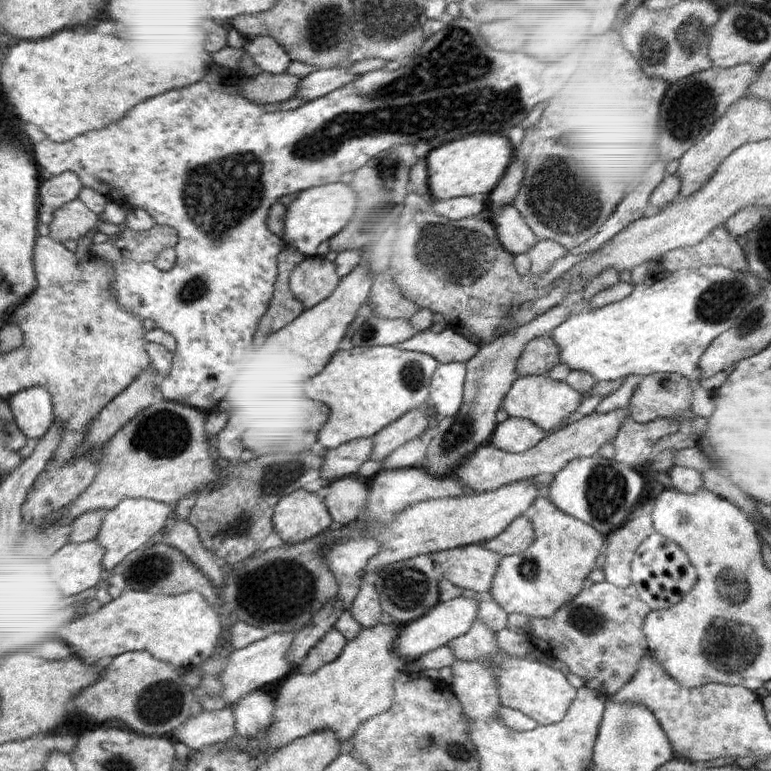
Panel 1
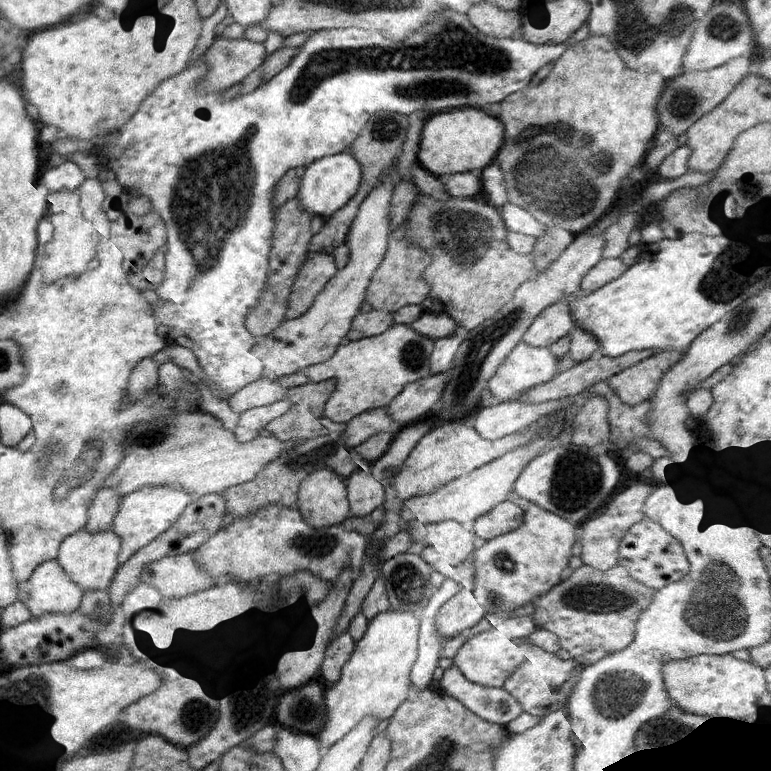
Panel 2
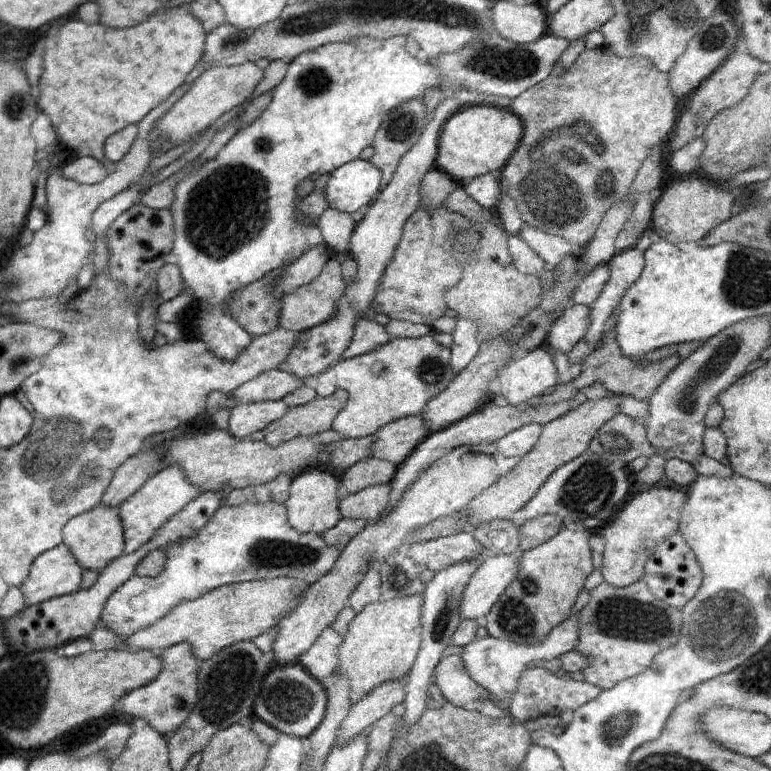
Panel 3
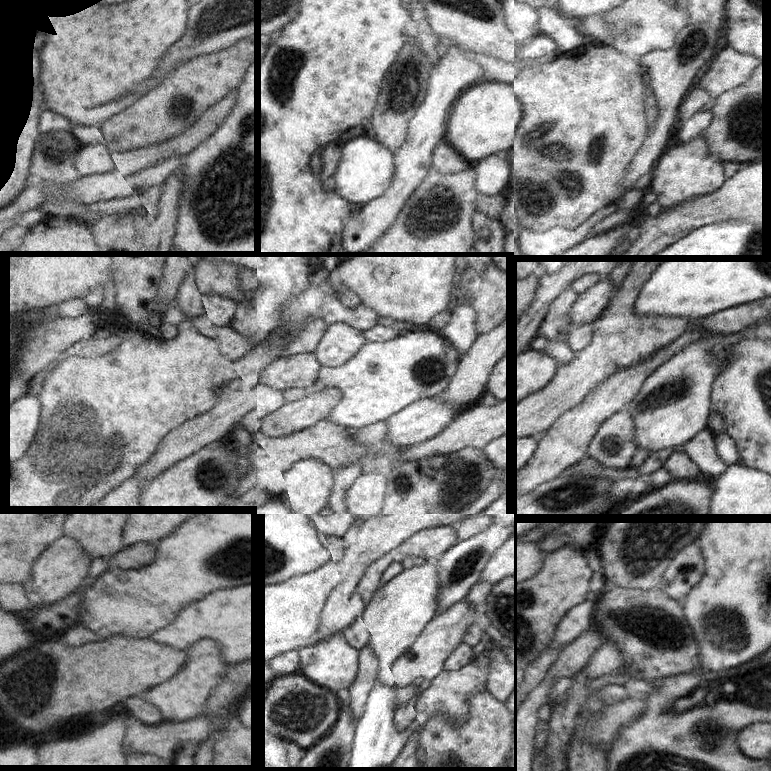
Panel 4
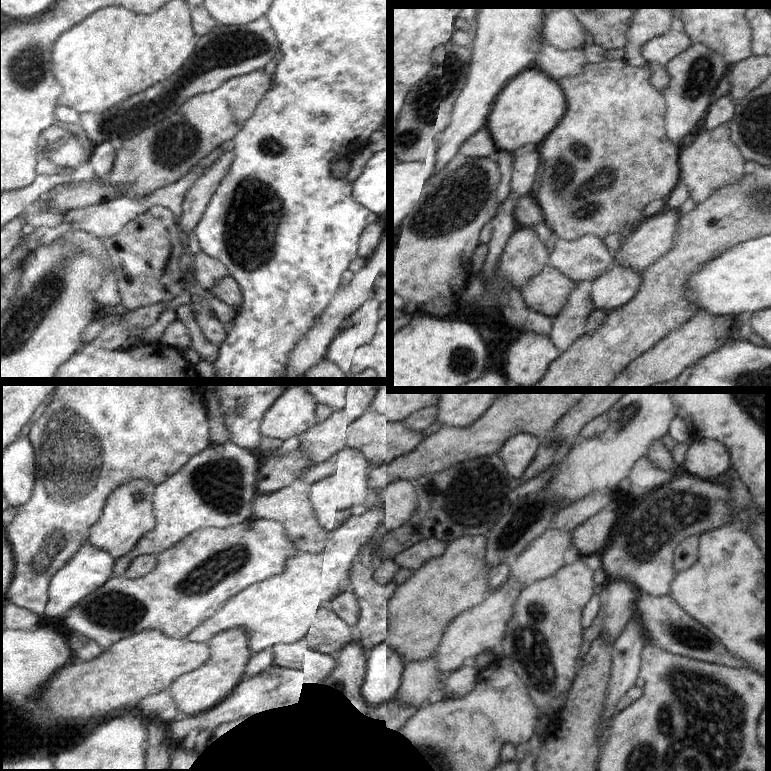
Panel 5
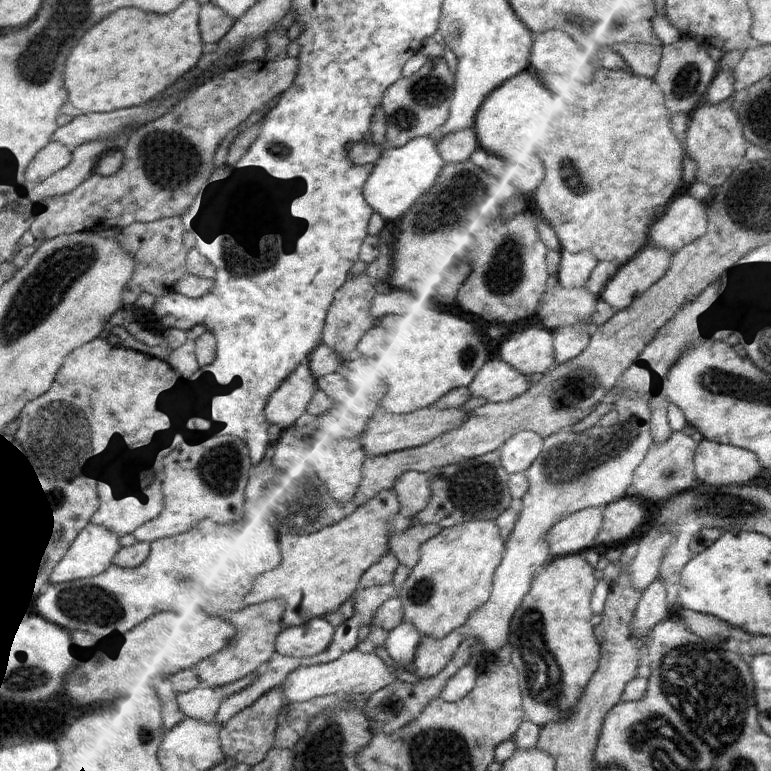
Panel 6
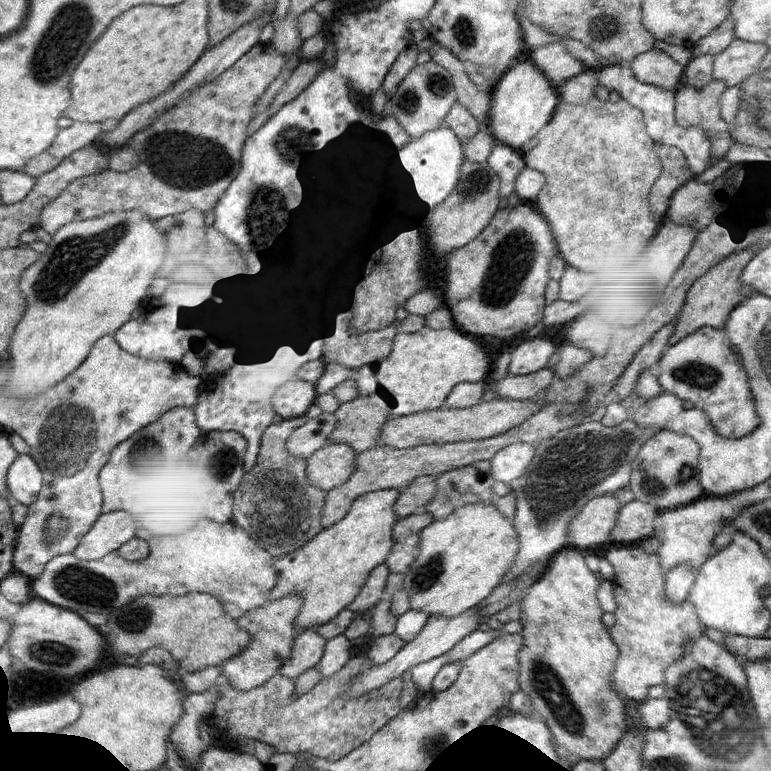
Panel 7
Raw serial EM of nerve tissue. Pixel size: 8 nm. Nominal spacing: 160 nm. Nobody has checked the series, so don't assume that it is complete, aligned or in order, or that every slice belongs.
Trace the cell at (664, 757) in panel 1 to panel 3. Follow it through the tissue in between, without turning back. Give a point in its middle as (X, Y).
(732, 524)

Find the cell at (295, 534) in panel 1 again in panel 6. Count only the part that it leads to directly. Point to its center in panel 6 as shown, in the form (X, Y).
(340, 465)

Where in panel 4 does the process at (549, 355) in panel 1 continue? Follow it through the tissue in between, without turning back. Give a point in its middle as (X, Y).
(590, 306)

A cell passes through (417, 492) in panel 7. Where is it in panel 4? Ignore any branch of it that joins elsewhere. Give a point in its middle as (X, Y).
(366, 497)

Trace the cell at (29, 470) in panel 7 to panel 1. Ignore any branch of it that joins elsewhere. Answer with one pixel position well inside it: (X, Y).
(36, 411)

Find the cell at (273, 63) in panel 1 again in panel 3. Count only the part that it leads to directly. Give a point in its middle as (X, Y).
(256, 0)

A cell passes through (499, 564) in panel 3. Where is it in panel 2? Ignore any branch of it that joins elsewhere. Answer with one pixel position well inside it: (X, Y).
(468, 606)

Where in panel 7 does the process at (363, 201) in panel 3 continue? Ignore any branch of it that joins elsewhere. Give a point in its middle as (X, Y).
(420, 179)

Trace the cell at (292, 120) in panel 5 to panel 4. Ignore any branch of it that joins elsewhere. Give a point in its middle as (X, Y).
(246, 201)

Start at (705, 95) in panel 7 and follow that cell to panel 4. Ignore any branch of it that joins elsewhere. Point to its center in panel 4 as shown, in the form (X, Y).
(687, 171)

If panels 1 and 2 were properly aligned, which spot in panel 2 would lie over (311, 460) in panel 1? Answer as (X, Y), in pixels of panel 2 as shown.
(325, 452)

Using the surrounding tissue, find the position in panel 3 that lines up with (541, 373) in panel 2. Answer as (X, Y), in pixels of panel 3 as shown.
(554, 387)

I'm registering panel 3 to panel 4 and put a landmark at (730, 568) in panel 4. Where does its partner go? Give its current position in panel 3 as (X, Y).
(728, 564)

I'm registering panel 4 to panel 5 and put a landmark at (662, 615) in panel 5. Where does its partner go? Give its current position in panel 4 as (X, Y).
(660, 618)

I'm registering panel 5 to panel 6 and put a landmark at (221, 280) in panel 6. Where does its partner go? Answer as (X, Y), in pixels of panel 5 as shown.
(232, 274)

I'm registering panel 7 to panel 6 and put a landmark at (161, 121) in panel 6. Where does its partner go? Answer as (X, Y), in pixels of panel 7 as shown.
(165, 119)

